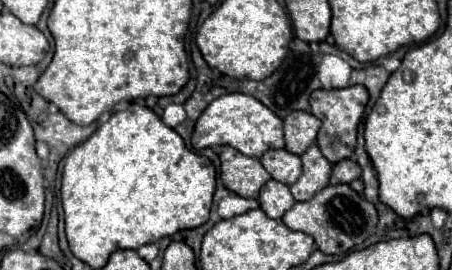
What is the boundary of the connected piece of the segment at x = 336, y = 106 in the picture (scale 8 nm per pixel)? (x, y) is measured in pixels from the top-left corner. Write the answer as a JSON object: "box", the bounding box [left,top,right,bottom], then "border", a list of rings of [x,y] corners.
{"box":[311,84,369,164],"border":[[[357,84],[341,90],[315,90],[311,94],[311,112],[323,122],[321,130],[317,134],[317,146],[321,154],[331,162],[337,164],[345,158],[349,158],[355,150],[355,140],[357,140],[357,126],[361,122],[361,116],[365,112],[365,104],[369,100],[367,88]]]}

